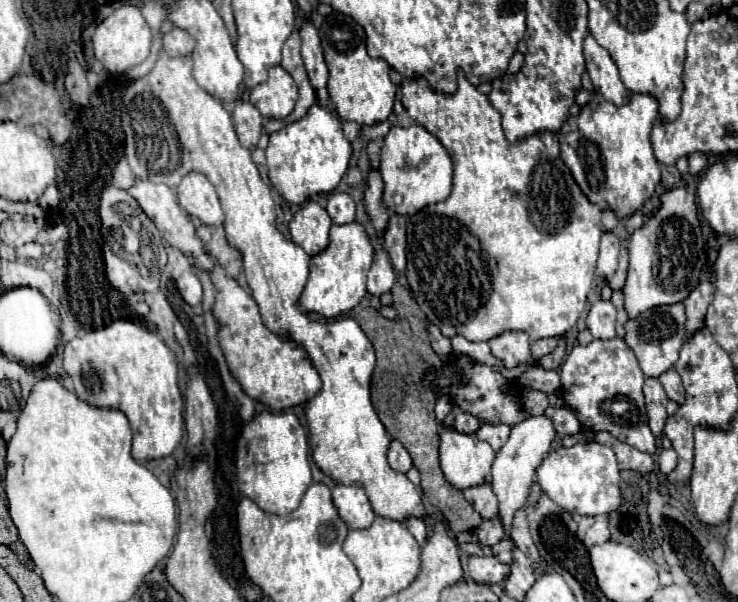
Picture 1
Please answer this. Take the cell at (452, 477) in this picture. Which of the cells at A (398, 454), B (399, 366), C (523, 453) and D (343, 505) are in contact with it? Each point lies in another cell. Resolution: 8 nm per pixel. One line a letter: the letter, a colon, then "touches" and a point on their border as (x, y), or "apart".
A: apart
B: touches (440, 464)
C: touches (491, 466)
D: apart

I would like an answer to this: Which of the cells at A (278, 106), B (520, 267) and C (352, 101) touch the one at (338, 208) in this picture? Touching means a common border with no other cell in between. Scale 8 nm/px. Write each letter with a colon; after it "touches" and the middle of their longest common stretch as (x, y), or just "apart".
A: apart
B: apart
C: apart

